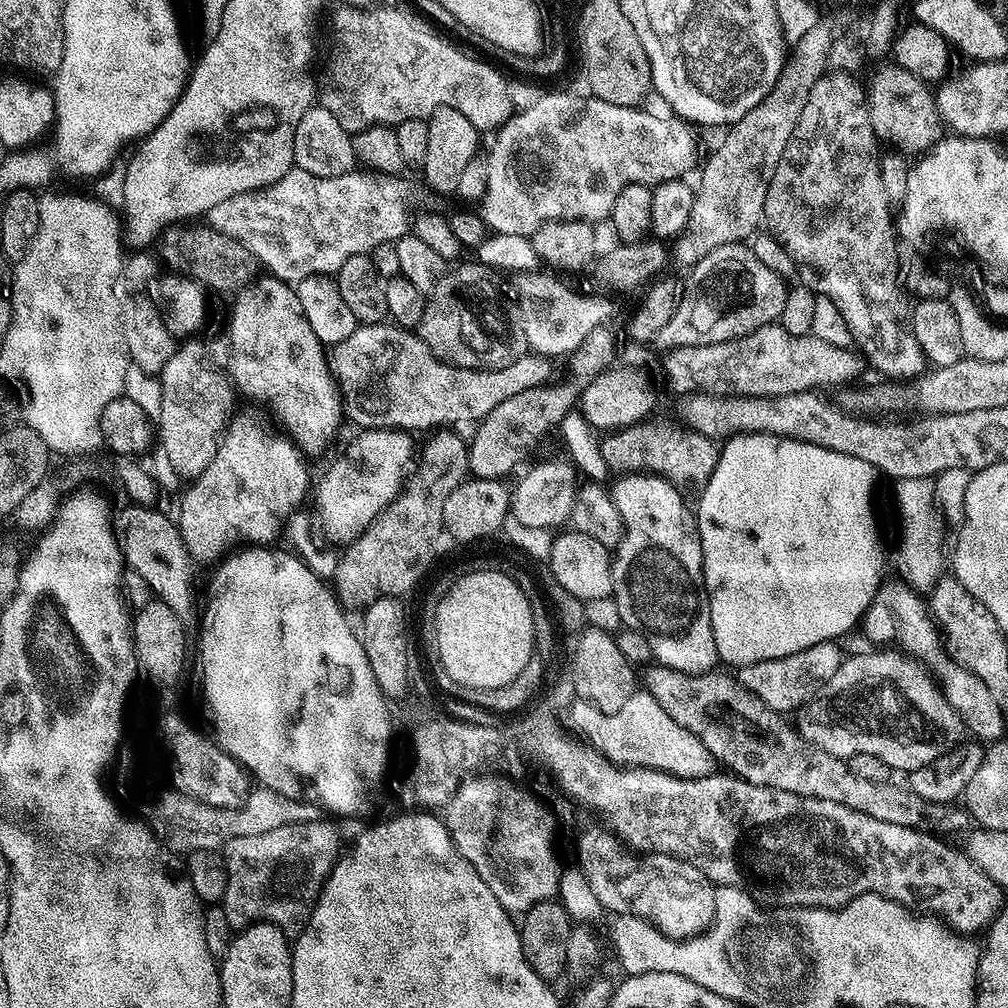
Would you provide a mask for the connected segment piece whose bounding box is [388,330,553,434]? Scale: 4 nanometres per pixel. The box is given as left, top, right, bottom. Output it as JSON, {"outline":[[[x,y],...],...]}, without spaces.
{"outline":[[[409,330],[404,336],[400,336],[400,342],[402,348],[398,354],[398,366],[394,366],[394,396],[388,396],[388,428],[398,428],[409,434],[424,431],[427,433],[429,430],[438,430],[443,426],[460,426],[456,424],[462,423],[463,420],[479,422],[506,398],[530,390],[532,387],[547,385],[553,379],[553,361],[531,350],[525,351],[525,356],[517,355],[501,369],[464,369],[439,360],[431,352],[430,346],[415,331]]]}

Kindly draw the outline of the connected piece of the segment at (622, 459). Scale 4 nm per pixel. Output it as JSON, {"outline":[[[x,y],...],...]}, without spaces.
{"outline":[[[664,416],[654,419],[643,419],[637,424],[609,431],[600,440],[602,458],[608,469],[616,474],[657,474],[685,494],[703,492],[706,482],[710,482],[710,474],[714,474],[714,466],[718,466],[720,448],[717,441],[696,432],[679,419],[667,420]]]}

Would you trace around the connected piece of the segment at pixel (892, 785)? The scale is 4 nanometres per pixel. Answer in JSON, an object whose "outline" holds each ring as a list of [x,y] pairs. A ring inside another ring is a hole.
{"outline":[[[655,666],[656,668],[649,667],[648,684],[646,690],[658,702],[658,706],[662,706],[662,710],[666,710],[666,714],[670,714],[670,718],[674,718],[674,722],[678,722],[678,726],[682,726],[686,730],[690,730],[690,734],[694,734],[694,738],[698,738],[702,742],[702,746],[706,746],[706,750],[710,750],[710,754],[716,759],[717,765],[723,766],[724,764],[729,773],[734,776],[739,776],[741,780],[750,782],[754,786],[762,786],[763,788],[773,788],[778,794],[789,792],[792,796],[805,796],[803,798],[808,802],[838,802],[842,806],[850,806],[850,810],[858,810],[858,814],[870,814],[870,818],[878,818],[880,822],[894,822],[894,826],[906,826],[913,828],[919,832],[929,832],[931,836],[939,836],[941,838],[953,838],[959,832],[964,832],[970,825],[970,817],[967,809],[959,803],[953,802],[950,804],[943,804],[942,802],[930,802],[926,798],[922,798],[922,794],[914,794],[914,790],[905,786],[903,783],[896,784],[897,782],[870,782],[867,778],[861,778],[859,774],[854,774],[854,770],[848,764],[847,759],[830,754],[826,750],[822,750],[817,744],[809,741],[807,735],[795,732],[782,717],[779,716],[777,709],[771,704],[764,701],[763,695],[751,692],[744,684],[739,684],[732,676],[727,676],[726,673],[720,672],[721,670],[713,670],[710,672],[699,672],[698,674],[686,674],[679,672],[673,668],[666,668],[663,666]]]}

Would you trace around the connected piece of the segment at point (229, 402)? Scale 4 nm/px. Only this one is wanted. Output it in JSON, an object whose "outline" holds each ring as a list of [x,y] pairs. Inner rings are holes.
{"outline":[[[188,338],[184,344],[175,349],[165,361],[163,368],[158,373],[160,389],[162,390],[162,414],[158,421],[158,444],[164,447],[163,459],[168,460],[174,470],[182,478],[195,478],[210,466],[216,456],[216,451],[224,435],[228,421],[234,415],[232,407],[236,404],[237,389],[229,375],[230,368],[226,363],[226,348],[223,343],[211,344],[208,340]]]}

